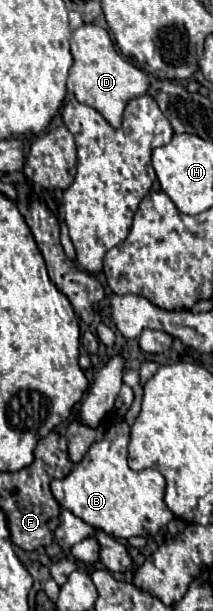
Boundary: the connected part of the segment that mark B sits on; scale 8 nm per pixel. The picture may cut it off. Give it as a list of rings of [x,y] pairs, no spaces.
[[[116,416],[108,424],[102,440],[90,446],[82,462],[78,462],[66,478],[54,480],[50,484],[52,494],[62,508],[70,510],[86,524],[114,538],[154,536],[174,518],[170,508],[164,504],[166,482],[164,476],[154,468],[140,472],[128,468],[126,464],[128,440],[130,440],[130,426],[126,424],[124,418]]]

